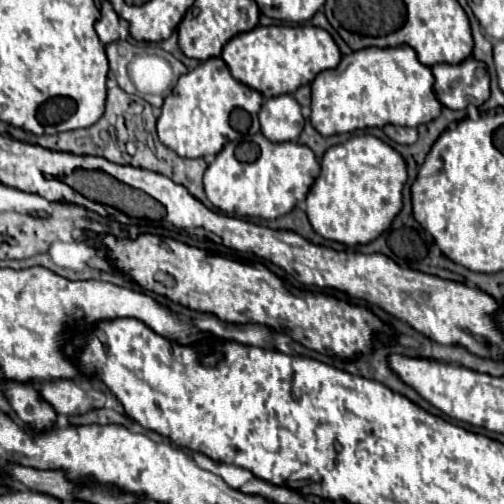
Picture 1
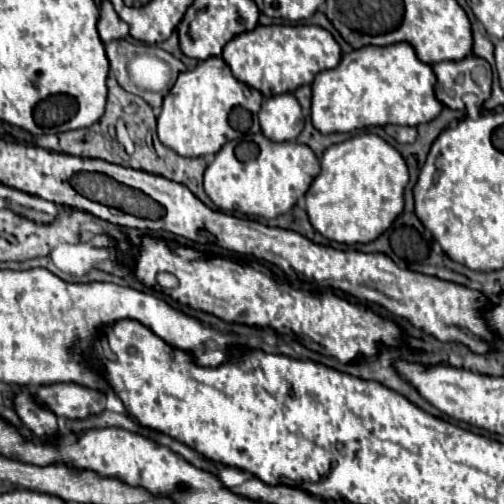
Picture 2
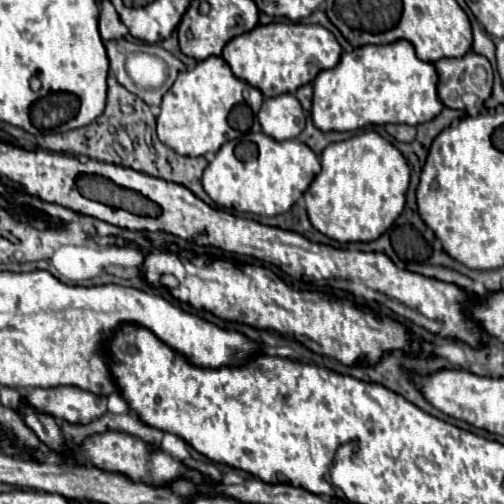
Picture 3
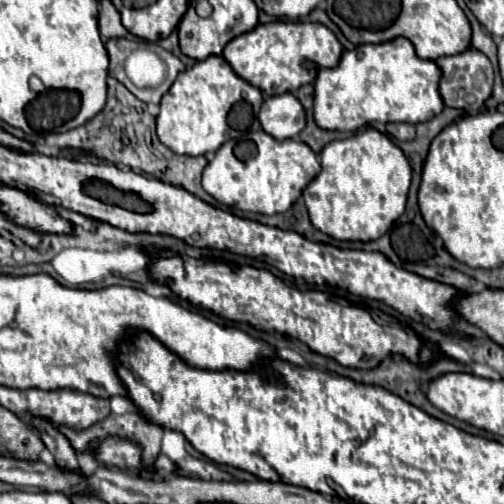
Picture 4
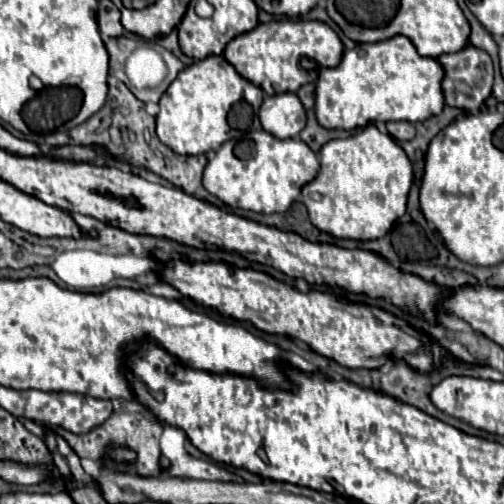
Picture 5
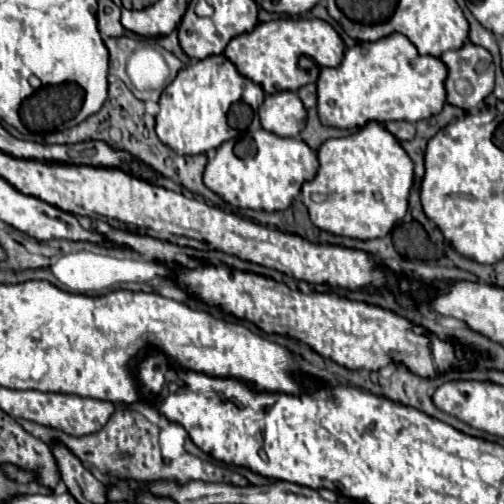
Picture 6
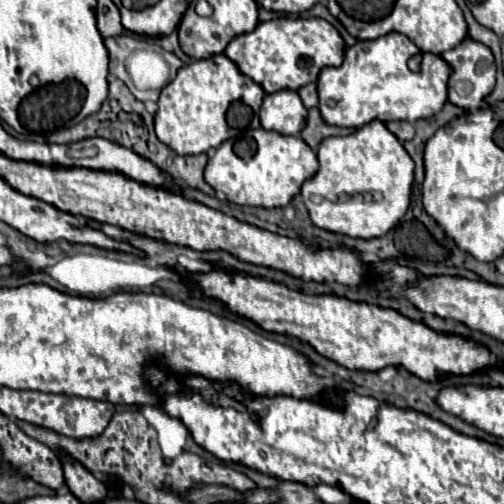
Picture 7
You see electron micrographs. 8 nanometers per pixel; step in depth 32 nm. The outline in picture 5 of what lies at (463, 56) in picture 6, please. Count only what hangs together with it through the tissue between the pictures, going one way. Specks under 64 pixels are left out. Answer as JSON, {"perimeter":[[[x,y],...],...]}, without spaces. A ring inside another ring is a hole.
{"perimeter":[[[468,44],[460,52],[440,56],[438,62],[444,68],[442,94],[444,94],[444,102],[448,106],[462,108],[462,110],[478,110],[480,104],[492,94],[492,84],[494,84],[492,60],[490,60],[490,56],[486,52],[480,52],[480,48],[472,48]]]}

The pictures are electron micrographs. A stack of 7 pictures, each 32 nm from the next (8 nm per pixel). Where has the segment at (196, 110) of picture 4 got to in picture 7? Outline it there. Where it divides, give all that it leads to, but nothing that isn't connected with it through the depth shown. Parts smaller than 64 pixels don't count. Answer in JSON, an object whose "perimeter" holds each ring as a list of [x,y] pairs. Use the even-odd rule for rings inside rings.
{"perimeter":[[[218,54],[182,66],[176,80],[172,80],[160,94],[160,108],[154,116],[156,136],[176,154],[200,154],[208,152],[210,148],[218,148],[224,140],[234,136],[226,124],[226,110],[234,100],[242,100],[252,108],[254,116],[250,129],[260,128],[258,111],[264,100],[264,90],[248,80],[248,76],[244,76],[232,60]]]}

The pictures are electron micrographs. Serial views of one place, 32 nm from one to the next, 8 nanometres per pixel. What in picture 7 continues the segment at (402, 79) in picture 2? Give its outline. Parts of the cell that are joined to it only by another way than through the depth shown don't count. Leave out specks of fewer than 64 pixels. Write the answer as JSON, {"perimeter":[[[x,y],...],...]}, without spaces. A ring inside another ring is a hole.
{"perimeter":[[[390,32],[376,40],[358,40],[346,50],[344,62],[338,68],[322,68],[318,76],[318,110],[326,124],[342,128],[360,128],[372,120],[416,122],[438,114],[446,102],[448,64],[434,54],[422,54],[420,70],[412,72],[408,60],[420,54],[416,44],[404,34]]]}

